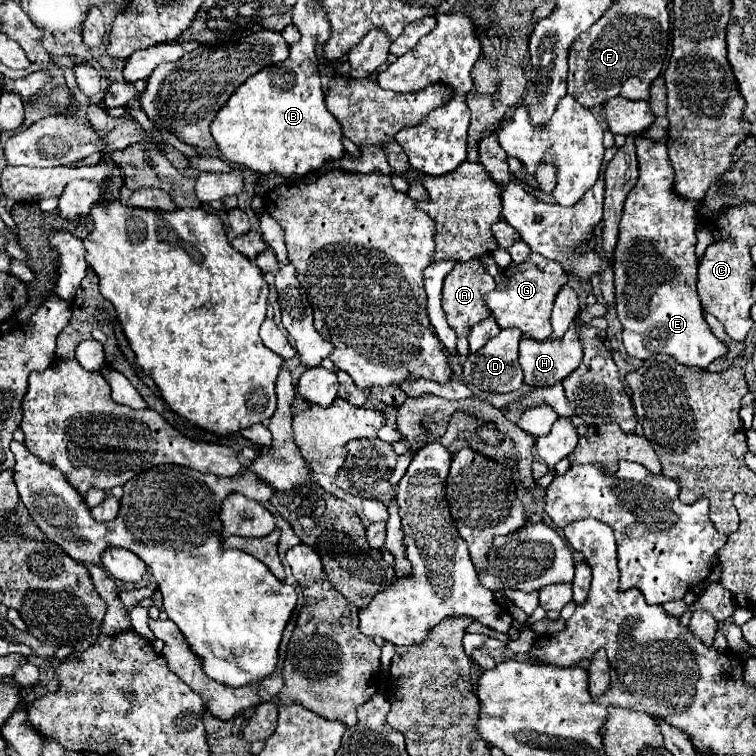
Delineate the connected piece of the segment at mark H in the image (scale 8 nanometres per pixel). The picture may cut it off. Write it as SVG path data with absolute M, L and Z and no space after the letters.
M577 325L569 327L569 335L565 335L563 339L545 339L537 343L535 339L523 337L519 345L519 363L523 367L525 383L535 387L549 387L563 381L569 373L573 373L579 367L581 359L583 359L583 347L581 339L577 339Z

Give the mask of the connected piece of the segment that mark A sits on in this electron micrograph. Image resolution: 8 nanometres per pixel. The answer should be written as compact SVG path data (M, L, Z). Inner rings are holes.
M479 259L467 261L467 263L457 263L453 271L445 277L443 285L443 311L447 315L447 323L457 331L457 351L461 355L469 353L467 337L469 329L479 323L485 317L491 317L489 307L485 307L485 295L495 289L495 279L485 271L483 263Z

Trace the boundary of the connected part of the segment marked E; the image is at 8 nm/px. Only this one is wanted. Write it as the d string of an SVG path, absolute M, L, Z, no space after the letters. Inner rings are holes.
M635 135L635 145L637 145L637 159L639 159L639 179L635 183L635 187L631 189L631 193L627 195L625 199L625 207L623 207L623 217L621 217L621 223L619 223L619 241L617 241L617 247L615 247L615 253L613 253L613 271L615 271L615 299L617 299L617 317L623 325L623 345L627 349L627 353L631 357L637 357L637 359L649 359L651 355L655 353L665 353L665 355L671 355L675 357L679 363L685 363L685 365L697 365L697 367L707 367L711 361L715 361L717 357L721 357L727 347L711 333L705 317L703 317L703 311L701 311L701 305L699 305L699 297L697 297L697 255L695 255L695 229L697 229L697 201L693 199L681 199L675 191L673 191L673 165L669 163L669 153L667 153L667 147L665 147L665 141L661 143L653 143L651 139L645 139L643 135ZM647 221L655 221L655 229L647 227Z

